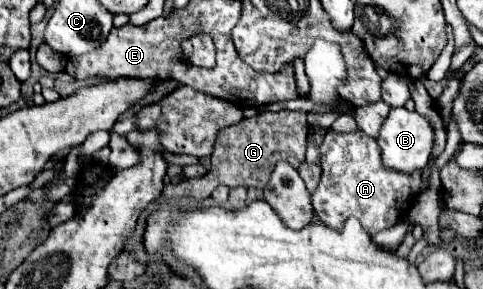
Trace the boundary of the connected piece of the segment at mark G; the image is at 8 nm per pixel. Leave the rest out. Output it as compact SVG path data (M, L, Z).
M260 112L258 116L244 118L240 124L224 128L216 140L214 152L212 152L212 168L202 178L190 178L184 184L168 186L162 194L168 198L186 196L202 202L212 194L212 190L220 184L226 184L228 188L238 186L254 186L254 188L266 188L270 180L270 170L278 160L284 160L298 168L304 162L306 154L306 112Z

